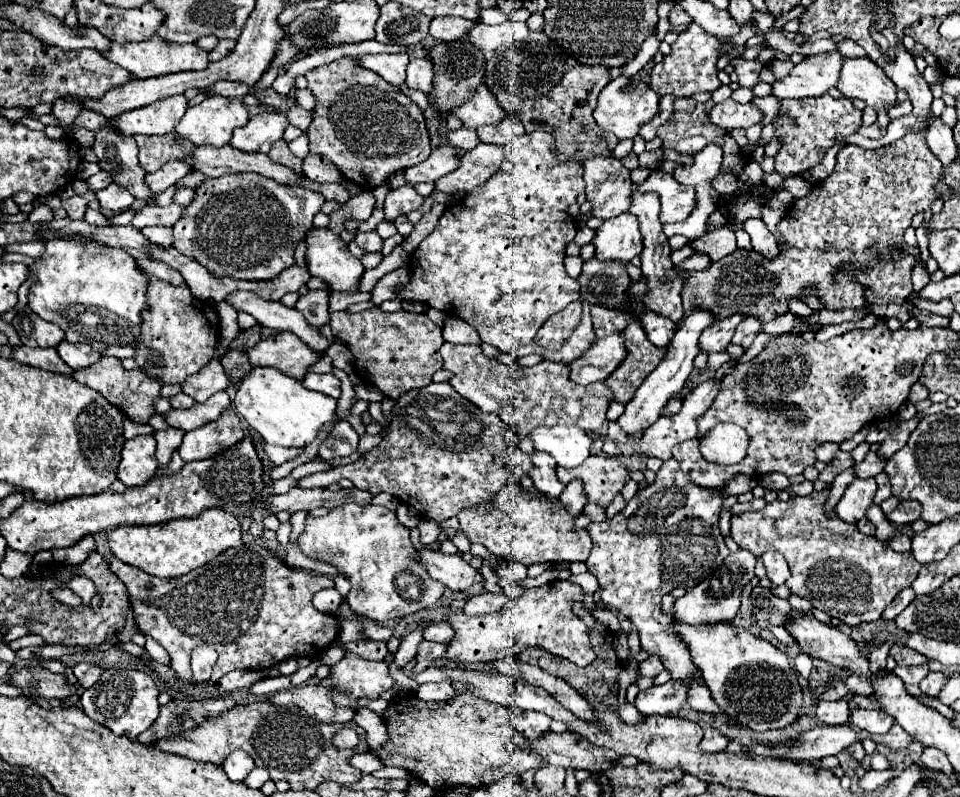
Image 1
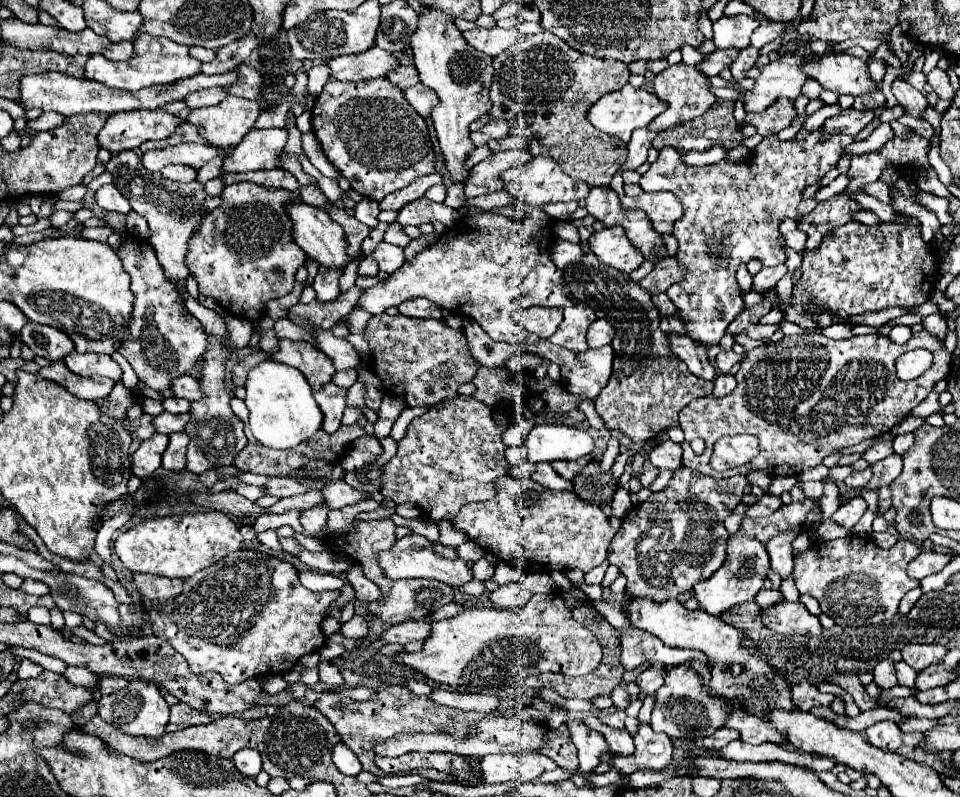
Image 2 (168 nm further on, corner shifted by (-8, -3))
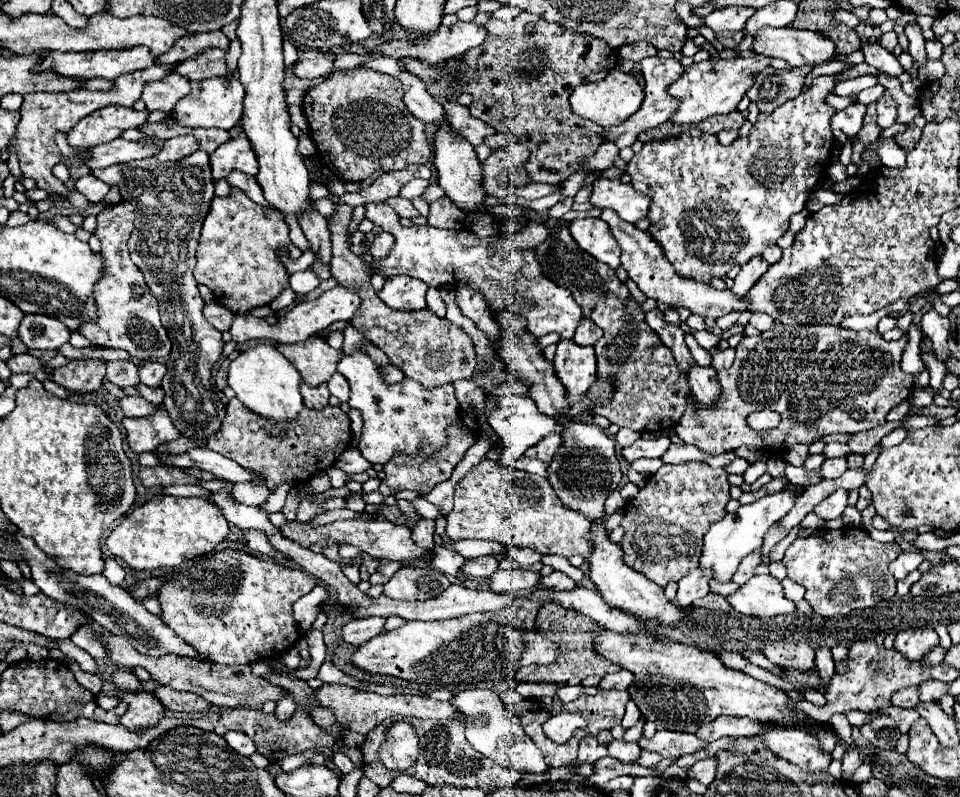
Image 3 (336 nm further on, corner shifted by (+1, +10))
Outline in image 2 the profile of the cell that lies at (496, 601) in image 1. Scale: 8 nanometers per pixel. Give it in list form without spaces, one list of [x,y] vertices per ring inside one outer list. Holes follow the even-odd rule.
[[[509,583],[509,585],[501,585],[497,587],[489,599],[493,601],[493,607],[497,609],[513,609],[513,607],[521,607],[529,601],[531,593],[525,591],[521,587],[521,583]]]

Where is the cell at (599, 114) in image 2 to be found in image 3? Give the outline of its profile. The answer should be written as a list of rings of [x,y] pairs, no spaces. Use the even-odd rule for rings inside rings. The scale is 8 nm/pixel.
[[[618,68],[610,70],[606,74],[604,80],[600,82],[588,82],[588,84],[580,84],[574,94],[570,96],[570,106],[572,106],[572,112],[586,118],[586,120],[592,120],[604,128],[608,126],[614,126],[614,124],[620,124],[622,120],[626,120],[630,114],[634,114],[640,104],[644,100],[644,90],[640,88],[640,84],[636,82],[636,78],[632,74],[624,74],[620,72]]]

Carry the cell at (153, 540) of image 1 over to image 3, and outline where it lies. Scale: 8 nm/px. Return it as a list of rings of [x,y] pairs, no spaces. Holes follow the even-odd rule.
[[[160,496],[136,506],[106,538],[112,556],[120,558],[134,570],[176,570],[194,558],[212,552],[230,534],[228,520],[214,502],[204,498]]]

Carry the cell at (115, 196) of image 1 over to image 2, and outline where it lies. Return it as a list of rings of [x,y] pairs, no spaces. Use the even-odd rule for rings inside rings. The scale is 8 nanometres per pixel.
[[[105,185],[99,191],[95,191],[95,201],[105,211],[117,211],[117,213],[129,213],[131,211],[129,201],[115,189],[115,185]]]

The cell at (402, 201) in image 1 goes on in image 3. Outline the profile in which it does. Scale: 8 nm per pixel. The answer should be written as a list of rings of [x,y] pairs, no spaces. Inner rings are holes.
[[[402,196],[388,198],[388,200],[384,200],[384,204],[392,206],[394,212],[396,212],[400,218],[416,218],[416,216],[418,216],[418,210],[412,206],[412,202],[406,200],[406,198],[402,198]]]

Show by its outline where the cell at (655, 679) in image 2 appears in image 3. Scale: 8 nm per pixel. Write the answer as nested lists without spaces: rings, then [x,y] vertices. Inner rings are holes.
[[[620,670],[616,674],[606,674],[602,678],[600,686],[606,688],[606,690],[612,690],[612,688],[616,688],[616,690],[628,690],[632,680],[634,680],[634,674],[630,670]]]

